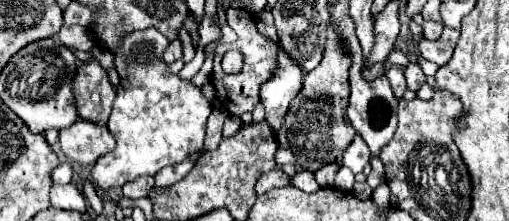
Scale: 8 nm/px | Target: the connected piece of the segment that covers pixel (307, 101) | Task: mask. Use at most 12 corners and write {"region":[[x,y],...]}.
{"region":[[330,23],[324,57],[286,113],[306,171],[340,163],[356,135],[350,55]]}

